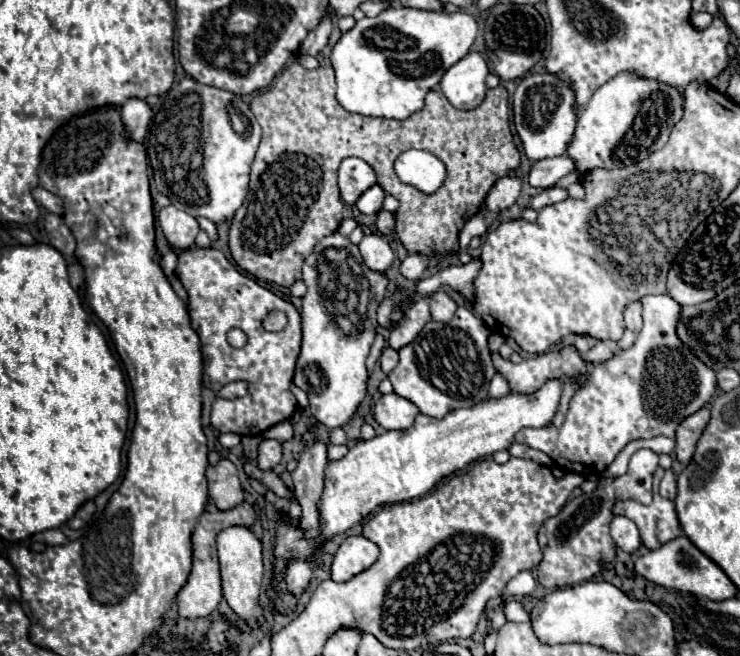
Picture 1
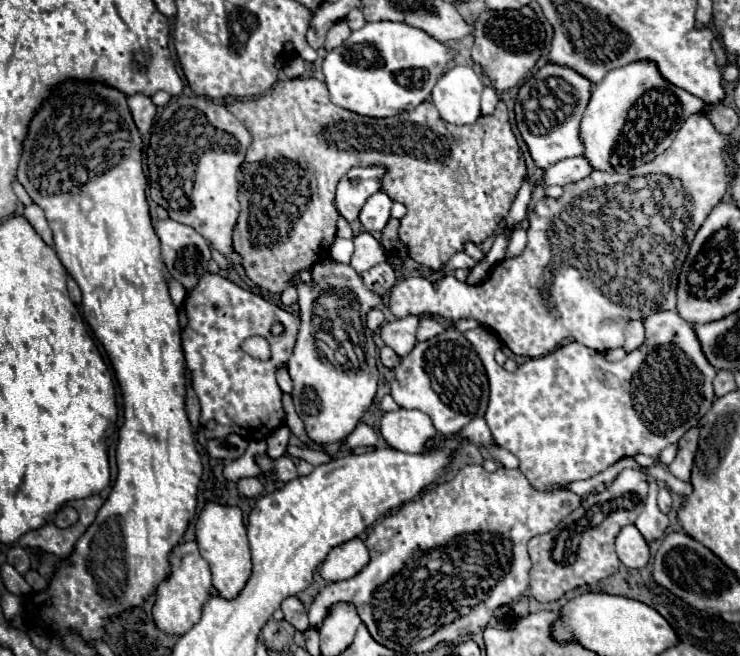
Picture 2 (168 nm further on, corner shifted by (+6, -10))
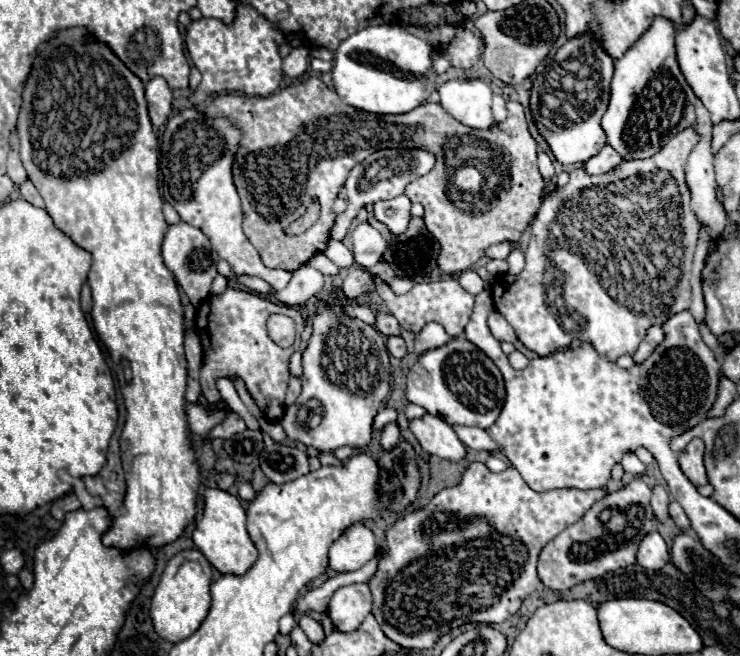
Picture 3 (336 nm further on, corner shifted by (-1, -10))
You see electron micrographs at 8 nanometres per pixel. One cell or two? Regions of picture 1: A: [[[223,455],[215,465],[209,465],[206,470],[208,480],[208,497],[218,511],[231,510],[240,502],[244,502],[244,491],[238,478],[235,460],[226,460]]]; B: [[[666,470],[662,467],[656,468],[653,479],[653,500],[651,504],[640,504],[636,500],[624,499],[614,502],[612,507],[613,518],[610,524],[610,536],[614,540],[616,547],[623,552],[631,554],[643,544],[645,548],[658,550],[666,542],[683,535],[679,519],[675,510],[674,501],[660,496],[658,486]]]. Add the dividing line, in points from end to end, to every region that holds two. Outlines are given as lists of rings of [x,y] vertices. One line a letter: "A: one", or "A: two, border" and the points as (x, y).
A: one
B: two, border (613, 515), (620, 514), (628, 517), (636, 526), (642, 543)

